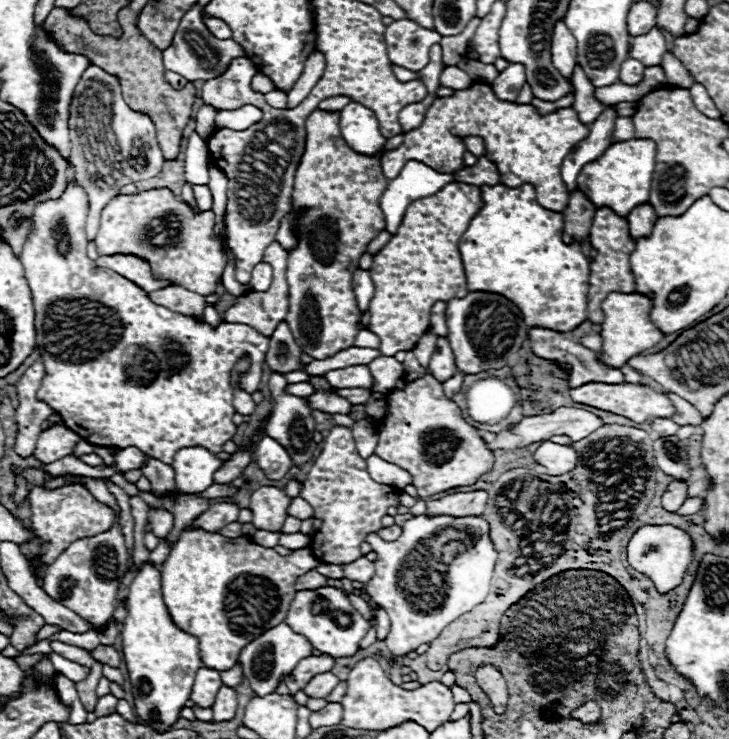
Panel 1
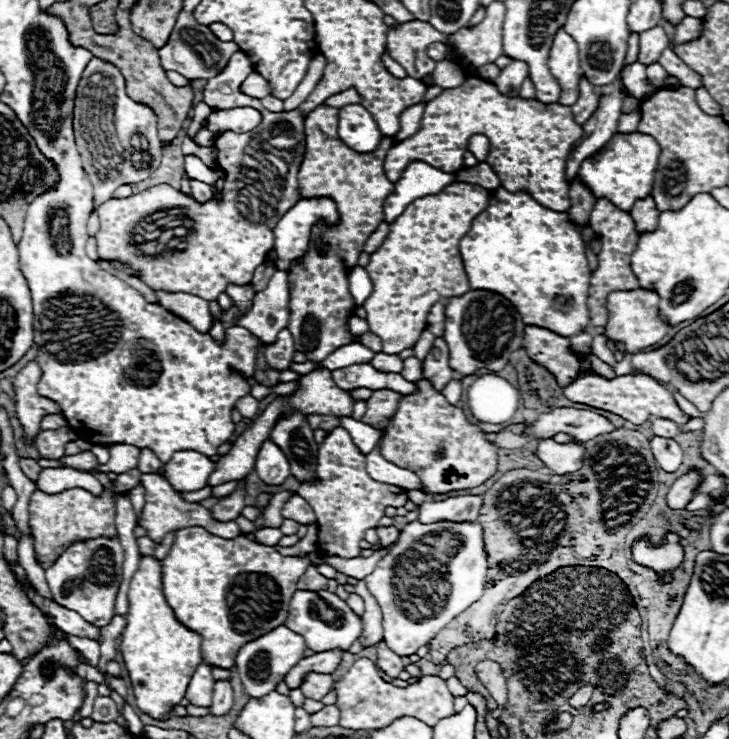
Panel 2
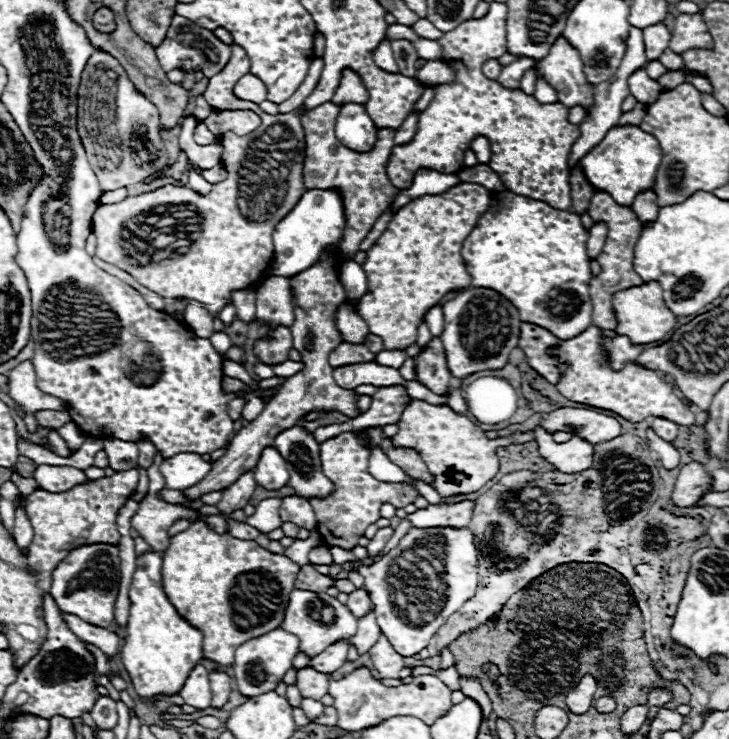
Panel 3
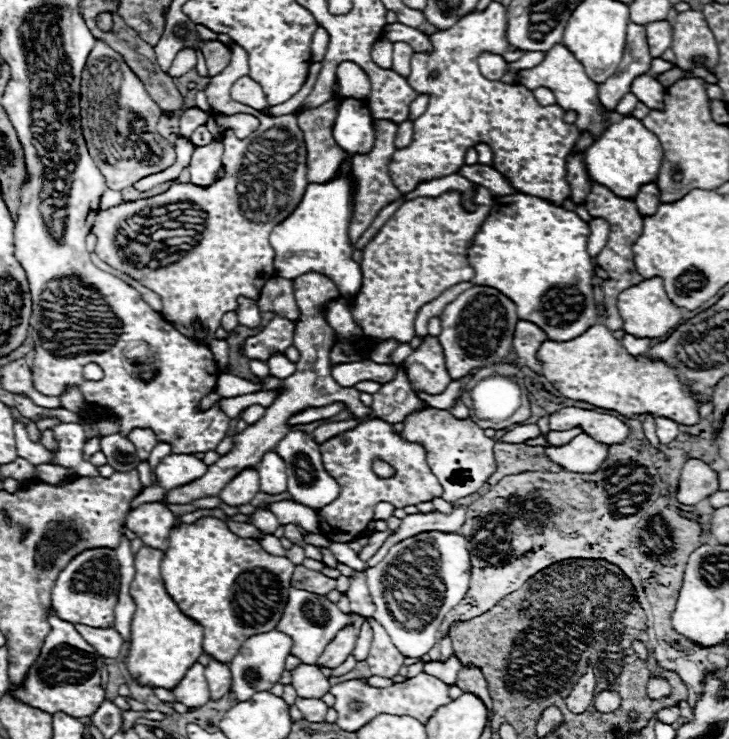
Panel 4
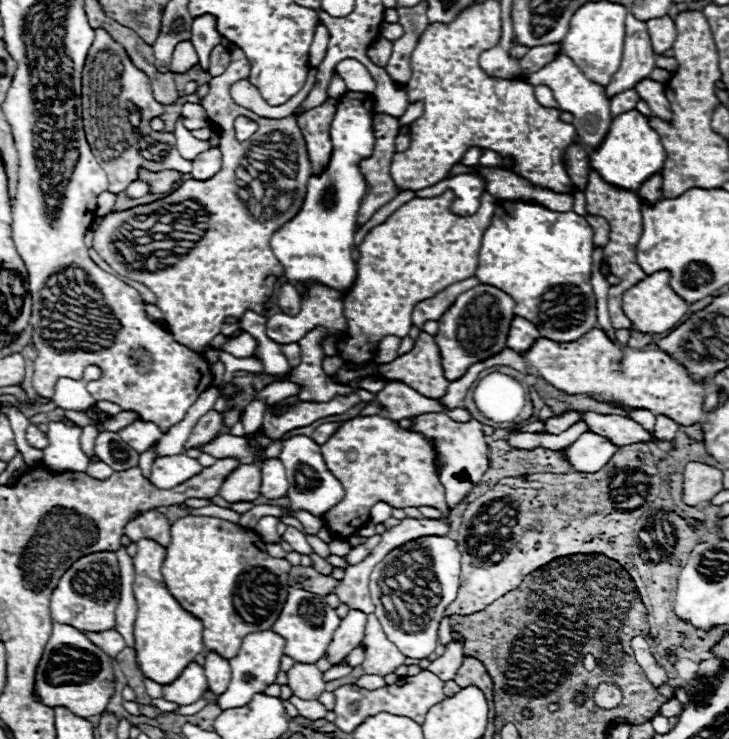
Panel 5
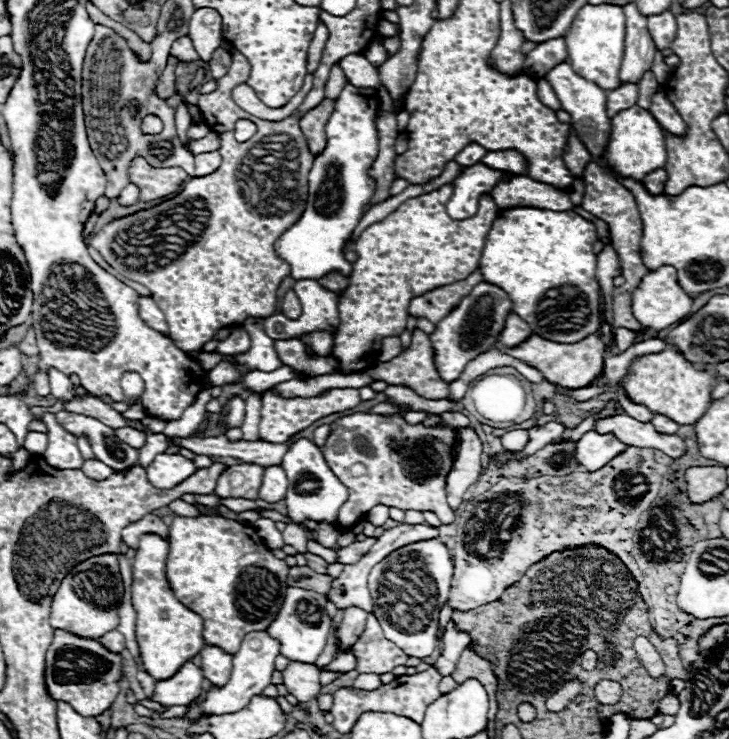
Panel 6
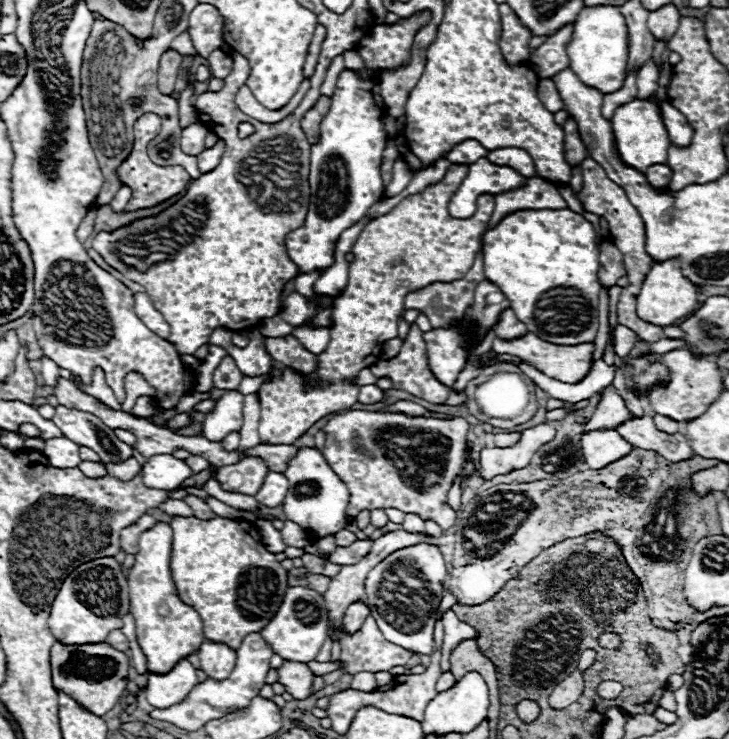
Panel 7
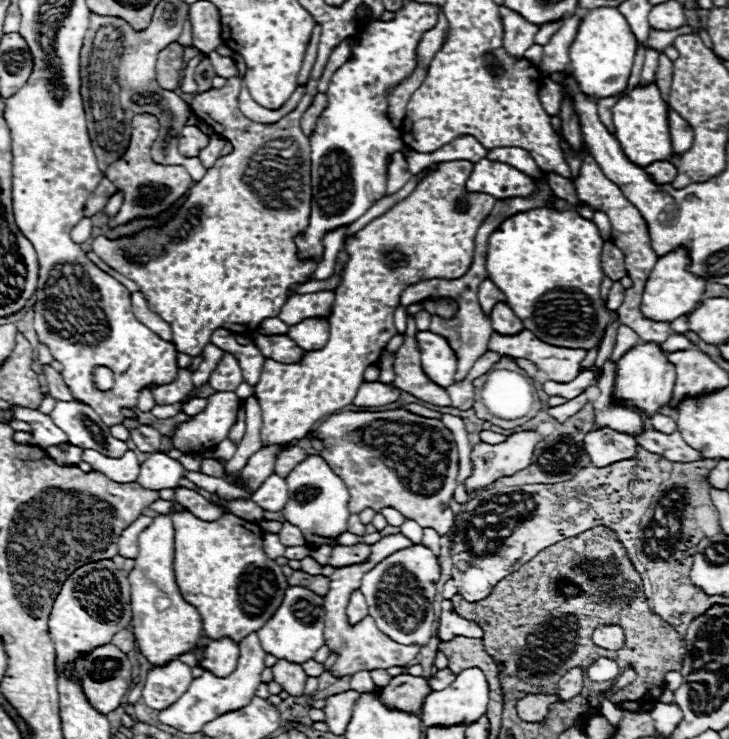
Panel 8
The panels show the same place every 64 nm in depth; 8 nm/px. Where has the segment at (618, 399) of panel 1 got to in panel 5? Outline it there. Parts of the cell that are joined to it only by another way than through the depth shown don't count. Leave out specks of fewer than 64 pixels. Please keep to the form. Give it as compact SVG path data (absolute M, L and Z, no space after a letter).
M592 328L576 342L540 338L524 358L546 382L570 396L598 396L602 402L614 402L624 410L640 408L650 410L656 416L668 416L682 426L698 424L706 416L702 410L704 382L694 382L682 364L660 350L632 350L614 344L602 328Z

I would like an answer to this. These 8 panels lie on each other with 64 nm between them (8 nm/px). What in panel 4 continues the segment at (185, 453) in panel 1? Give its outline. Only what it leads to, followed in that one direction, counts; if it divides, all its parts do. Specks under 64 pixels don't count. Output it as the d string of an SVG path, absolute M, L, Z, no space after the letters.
M170 454L158 464L156 476L162 488L172 490L190 484L190 480L198 480L198 476L206 474L206 468L208 466L194 454Z

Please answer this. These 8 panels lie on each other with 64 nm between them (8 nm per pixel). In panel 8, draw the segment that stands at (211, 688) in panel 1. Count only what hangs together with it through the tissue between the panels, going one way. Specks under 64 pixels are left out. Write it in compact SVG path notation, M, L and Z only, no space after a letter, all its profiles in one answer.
M174 660L162 668L150 668L144 682L142 698L154 710L168 708L186 692L192 680L192 668L180 660Z

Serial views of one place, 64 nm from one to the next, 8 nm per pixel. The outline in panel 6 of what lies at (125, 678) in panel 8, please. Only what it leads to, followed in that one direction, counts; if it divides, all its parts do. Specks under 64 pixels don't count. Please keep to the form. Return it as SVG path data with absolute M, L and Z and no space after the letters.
M54 632L54 640L46 652L46 688L56 702L68 702L82 716L98 716L110 708L120 692L122 658L106 650L96 640L86 640L70 632Z

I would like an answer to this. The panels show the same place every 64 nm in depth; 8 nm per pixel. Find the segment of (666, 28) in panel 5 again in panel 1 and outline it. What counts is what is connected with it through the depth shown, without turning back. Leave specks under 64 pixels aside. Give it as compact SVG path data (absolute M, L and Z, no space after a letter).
M652 28L646 36L636 36L630 40L630 56L640 60L646 68L660 66L666 54L666 42L660 28Z

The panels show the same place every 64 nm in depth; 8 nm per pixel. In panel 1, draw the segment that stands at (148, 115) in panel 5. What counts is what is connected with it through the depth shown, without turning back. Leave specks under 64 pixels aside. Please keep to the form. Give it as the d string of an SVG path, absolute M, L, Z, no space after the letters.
M88 66L74 90L74 96L70 102L68 130L70 130L70 140L72 140L72 152L70 152L70 160L68 160L68 172L66 172L68 176L66 178L68 178L68 182L74 180L78 186L82 186L86 190L90 204L104 206L114 196L120 194L122 186L126 186L130 182L154 178L162 172L164 156L158 148L156 130L154 130L152 120L148 116L132 112L122 98L118 78L102 72L102 68L98 68L98 66Z

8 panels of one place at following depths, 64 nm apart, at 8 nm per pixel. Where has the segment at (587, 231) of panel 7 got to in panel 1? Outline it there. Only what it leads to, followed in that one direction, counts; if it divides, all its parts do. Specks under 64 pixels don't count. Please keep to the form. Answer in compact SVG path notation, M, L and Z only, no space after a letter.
M504 184L480 186L484 206L470 220L468 230L460 240L460 256L464 262L464 272L468 278L468 290L496 292L512 300L524 314L528 326L550 328L558 332L570 332L586 320L586 292L590 262L582 254L580 244L564 244L562 228L564 220L560 212L542 208L536 202L536 190L532 184L522 184L518 188L508 188Z

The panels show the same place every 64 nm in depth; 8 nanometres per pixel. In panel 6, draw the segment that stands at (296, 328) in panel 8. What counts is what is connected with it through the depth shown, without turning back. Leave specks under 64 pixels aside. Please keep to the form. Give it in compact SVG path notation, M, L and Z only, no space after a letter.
M320 330L320 332L310 332L310 334L304 334L302 336L302 342L310 344L312 350L318 354L318 356L330 356L332 352L332 346L334 346L334 336L326 330Z

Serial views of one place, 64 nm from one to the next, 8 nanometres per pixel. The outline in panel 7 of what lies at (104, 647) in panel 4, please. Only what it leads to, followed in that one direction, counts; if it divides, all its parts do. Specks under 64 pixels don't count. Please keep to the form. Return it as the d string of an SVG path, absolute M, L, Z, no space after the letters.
M118 630L118 632L110 632L106 644L110 644L112 648L118 648L118 650L122 650L122 652L128 650L128 640L126 640L126 636L124 636L120 630Z

